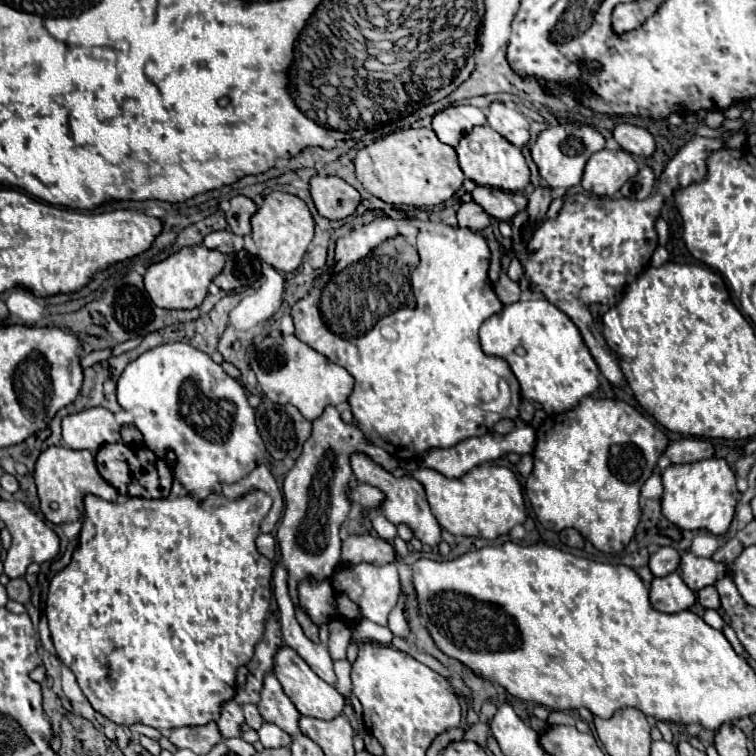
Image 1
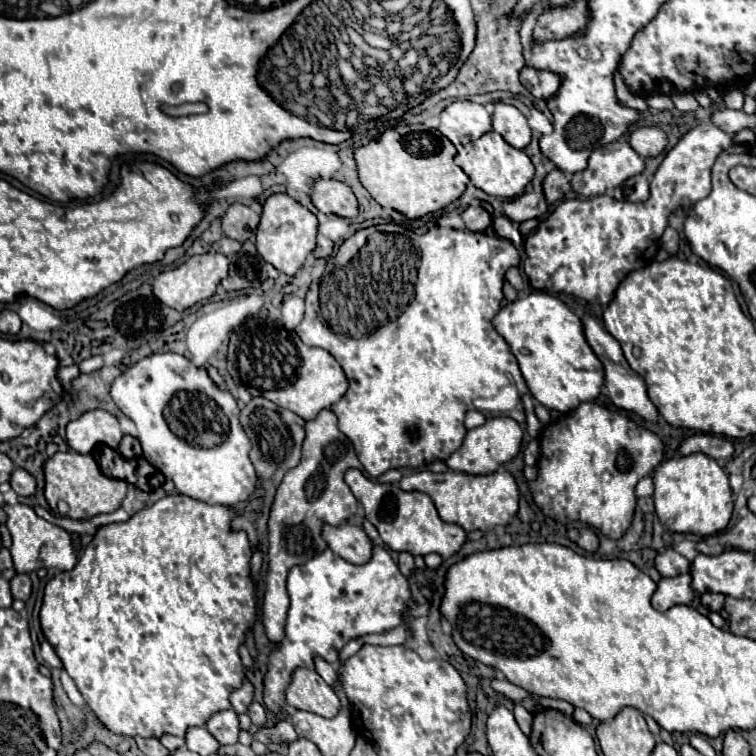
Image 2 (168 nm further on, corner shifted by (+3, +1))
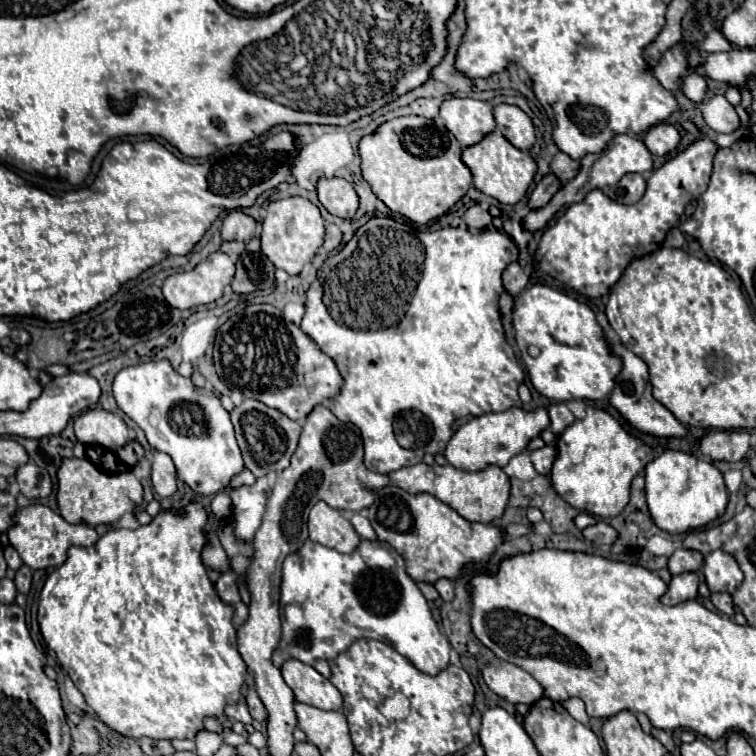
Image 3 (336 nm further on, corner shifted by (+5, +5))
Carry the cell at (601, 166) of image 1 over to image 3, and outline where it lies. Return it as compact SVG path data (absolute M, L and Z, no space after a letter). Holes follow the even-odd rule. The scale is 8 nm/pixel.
M624 134L624 136L614 136L602 152L598 152L598 154L586 154L586 156L580 160L580 164L582 164L582 168L580 168L578 176L576 176L574 180L566 182L566 184L562 186L562 190L556 192L554 198L552 198L544 208L534 208L534 210L530 210L530 212L524 216L522 226L524 226L528 232L534 234L534 232L542 230L542 228L548 224L548 220L552 220L554 214L556 214L564 204L576 204L576 202L580 202L590 190L618 184L624 174L632 174L632 172L642 174L642 172L646 172L646 170L652 170L654 158L652 158L650 150L646 148L646 144L644 144L640 138L636 138L636 136L626 136L626 134Z

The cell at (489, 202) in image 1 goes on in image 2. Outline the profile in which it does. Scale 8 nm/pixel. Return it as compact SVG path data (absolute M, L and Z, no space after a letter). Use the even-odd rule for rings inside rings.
M524 192L512 200L504 200L502 204L504 216L512 222L524 222L530 218L538 218L548 210L548 204L542 192Z

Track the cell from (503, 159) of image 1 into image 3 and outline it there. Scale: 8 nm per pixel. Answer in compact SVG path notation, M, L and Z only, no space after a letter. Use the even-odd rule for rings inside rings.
M492 132L482 142L464 148L462 160L474 176L474 186L482 194L492 196L502 204L518 204L526 196L536 174L536 162L530 158L530 154L514 148L504 136L500 136L500 132Z

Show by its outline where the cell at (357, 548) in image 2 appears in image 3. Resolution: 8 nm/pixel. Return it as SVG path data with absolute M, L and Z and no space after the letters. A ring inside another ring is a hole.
M318 502L310 510L308 518L308 532L310 540L334 548L338 552L354 552L360 544L360 536L352 528L352 524L340 516L338 510L330 508L326 502Z

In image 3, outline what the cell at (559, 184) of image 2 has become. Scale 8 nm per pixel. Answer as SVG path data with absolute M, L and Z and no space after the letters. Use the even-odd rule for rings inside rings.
M558 152L552 160L552 172L562 180L562 182L568 182L572 180L580 170L580 162L578 160L572 160L568 154L564 152Z

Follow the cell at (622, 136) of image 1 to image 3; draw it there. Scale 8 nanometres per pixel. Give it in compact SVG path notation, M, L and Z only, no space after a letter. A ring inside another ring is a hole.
M656 124L644 134L644 144L654 156L666 156L674 152L680 144L682 136L672 124Z

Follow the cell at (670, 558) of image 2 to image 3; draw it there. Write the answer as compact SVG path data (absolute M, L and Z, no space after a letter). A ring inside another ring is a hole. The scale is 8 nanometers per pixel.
M676 550L672 556L670 556L670 562L668 562L668 570L670 574L682 574L682 572L696 572L700 570L704 564L704 556L696 550Z

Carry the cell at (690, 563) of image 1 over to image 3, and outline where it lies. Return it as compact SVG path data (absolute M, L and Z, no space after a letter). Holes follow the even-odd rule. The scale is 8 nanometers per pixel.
M714 550L704 560L704 576L710 592L732 594L744 580L734 556L724 550Z

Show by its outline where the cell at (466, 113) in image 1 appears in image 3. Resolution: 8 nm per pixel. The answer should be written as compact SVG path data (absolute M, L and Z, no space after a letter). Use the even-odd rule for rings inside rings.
M450 98L440 106L440 116L446 128L456 136L462 148L478 144L496 128L494 114L488 102L472 98Z

